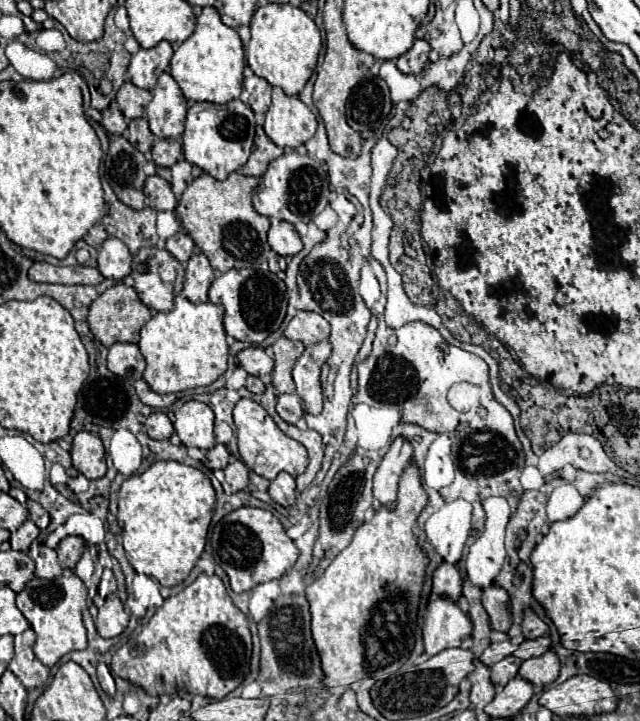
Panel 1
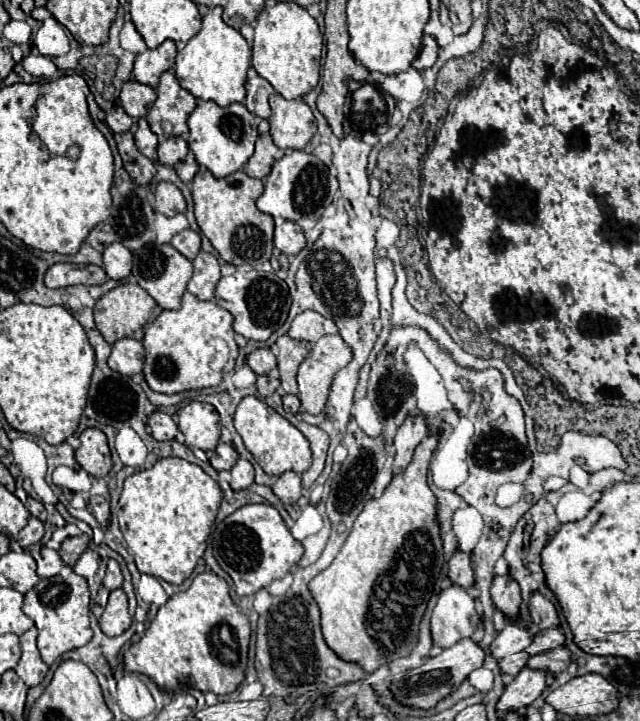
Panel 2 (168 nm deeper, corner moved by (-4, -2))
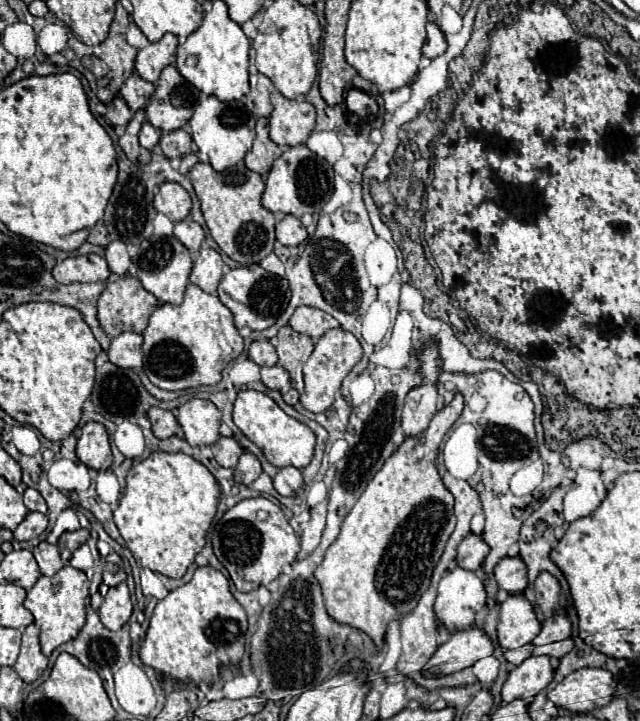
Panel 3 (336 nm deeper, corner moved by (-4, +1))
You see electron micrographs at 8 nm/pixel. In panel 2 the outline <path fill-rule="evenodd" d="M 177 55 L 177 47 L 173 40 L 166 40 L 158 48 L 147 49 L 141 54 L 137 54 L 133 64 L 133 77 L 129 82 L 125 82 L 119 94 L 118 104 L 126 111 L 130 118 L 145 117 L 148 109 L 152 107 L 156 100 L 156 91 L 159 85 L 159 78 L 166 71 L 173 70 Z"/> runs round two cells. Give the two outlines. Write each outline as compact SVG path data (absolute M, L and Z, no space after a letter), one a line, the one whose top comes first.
M166 40L158 48L147 49L137 54L133 64L133 79L140 84L157 89L159 78L166 71L173 70L177 47L173 40Z
M135 79L125 82L119 94L118 104L126 111L130 118L145 117L148 109L156 100L155 89L150 88Z

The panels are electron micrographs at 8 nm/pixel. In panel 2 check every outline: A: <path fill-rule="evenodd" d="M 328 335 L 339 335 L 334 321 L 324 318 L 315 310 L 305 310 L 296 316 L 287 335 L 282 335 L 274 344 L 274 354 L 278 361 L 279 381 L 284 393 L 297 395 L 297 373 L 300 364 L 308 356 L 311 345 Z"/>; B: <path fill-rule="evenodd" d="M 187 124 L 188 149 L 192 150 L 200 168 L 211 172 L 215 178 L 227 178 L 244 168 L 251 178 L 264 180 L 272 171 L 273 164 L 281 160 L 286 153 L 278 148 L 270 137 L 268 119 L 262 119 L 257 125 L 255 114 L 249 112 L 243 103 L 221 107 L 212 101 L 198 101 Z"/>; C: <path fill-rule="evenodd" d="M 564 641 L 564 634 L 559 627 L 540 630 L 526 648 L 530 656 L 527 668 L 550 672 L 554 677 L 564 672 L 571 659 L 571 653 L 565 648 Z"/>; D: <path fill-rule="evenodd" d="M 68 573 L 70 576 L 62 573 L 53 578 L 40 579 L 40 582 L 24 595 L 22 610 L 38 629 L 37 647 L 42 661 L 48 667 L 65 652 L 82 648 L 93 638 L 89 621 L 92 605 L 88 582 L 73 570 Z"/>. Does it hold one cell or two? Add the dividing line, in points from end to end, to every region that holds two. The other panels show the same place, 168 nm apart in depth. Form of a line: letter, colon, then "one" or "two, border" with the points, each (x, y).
A: two, border (287, 335), (294, 339), (306, 341), (310, 345)
B: two, border (257, 125), (258, 134), (254, 142), (254, 151), (244, 167)
C: two, border (563, 645), (546, 651), (530, 656)
D: one

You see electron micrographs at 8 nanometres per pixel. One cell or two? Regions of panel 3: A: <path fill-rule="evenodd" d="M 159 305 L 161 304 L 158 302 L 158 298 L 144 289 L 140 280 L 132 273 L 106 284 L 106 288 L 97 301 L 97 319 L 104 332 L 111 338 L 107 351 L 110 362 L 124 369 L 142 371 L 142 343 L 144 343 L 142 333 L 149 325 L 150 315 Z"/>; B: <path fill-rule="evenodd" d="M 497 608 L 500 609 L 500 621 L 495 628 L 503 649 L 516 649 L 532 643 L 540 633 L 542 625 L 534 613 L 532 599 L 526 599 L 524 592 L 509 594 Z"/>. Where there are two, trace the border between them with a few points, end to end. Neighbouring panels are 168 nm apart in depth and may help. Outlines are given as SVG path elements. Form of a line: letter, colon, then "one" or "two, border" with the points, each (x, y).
A: two, border (141, 334), (139, 332), (124, 331), (111, 338)
B: one

